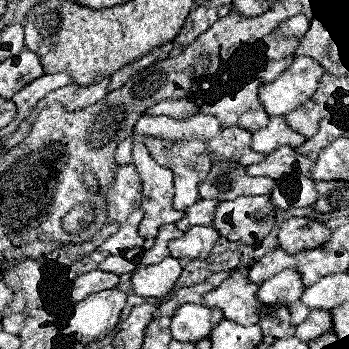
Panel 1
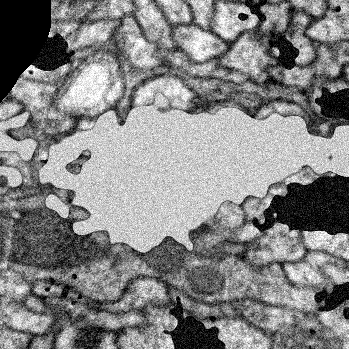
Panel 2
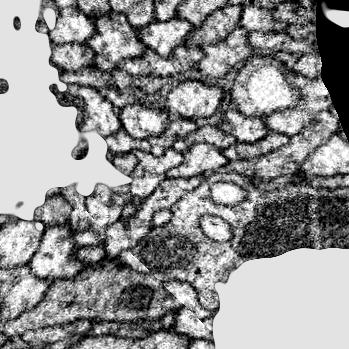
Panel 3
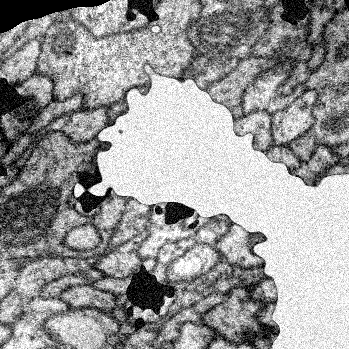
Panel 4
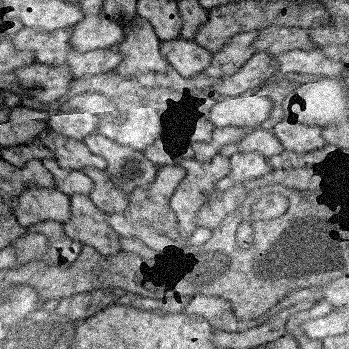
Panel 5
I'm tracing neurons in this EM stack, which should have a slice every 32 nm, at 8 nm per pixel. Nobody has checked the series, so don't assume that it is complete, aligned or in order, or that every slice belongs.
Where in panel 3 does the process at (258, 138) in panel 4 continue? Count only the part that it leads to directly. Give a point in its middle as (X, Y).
(53, 256)

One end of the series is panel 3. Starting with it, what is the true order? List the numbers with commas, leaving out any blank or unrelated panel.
3, 4, 2, 5, 1

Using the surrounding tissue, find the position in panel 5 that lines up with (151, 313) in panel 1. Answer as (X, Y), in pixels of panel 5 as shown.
(223, 83)

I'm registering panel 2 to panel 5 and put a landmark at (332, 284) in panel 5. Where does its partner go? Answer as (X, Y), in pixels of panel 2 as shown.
(23, 278)

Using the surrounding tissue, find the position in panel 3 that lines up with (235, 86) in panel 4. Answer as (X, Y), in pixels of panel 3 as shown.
(39, 314)

